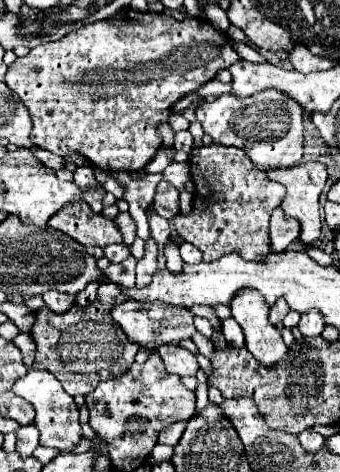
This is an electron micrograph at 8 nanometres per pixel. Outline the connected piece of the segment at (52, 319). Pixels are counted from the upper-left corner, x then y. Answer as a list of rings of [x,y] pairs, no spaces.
[[[101,283],[97,291],[97,299],[87,305],[87,313],[81,313],[79,305],[73,305],[71,311],[53,313],[47,305],[43,305],[35,313],[35,323],[31,329],[33,341],[37,345],[35,353],[35,369],[51,371],[63,385],[69,395],[87,395],[101,381],[111,377],[119,377],[133,365],[137,351],[141,349],[137,343],[127,339],[121,327],[113,321],[111,309],[117,303],[127,301],[129,297],[121,287],[113,283]]]

